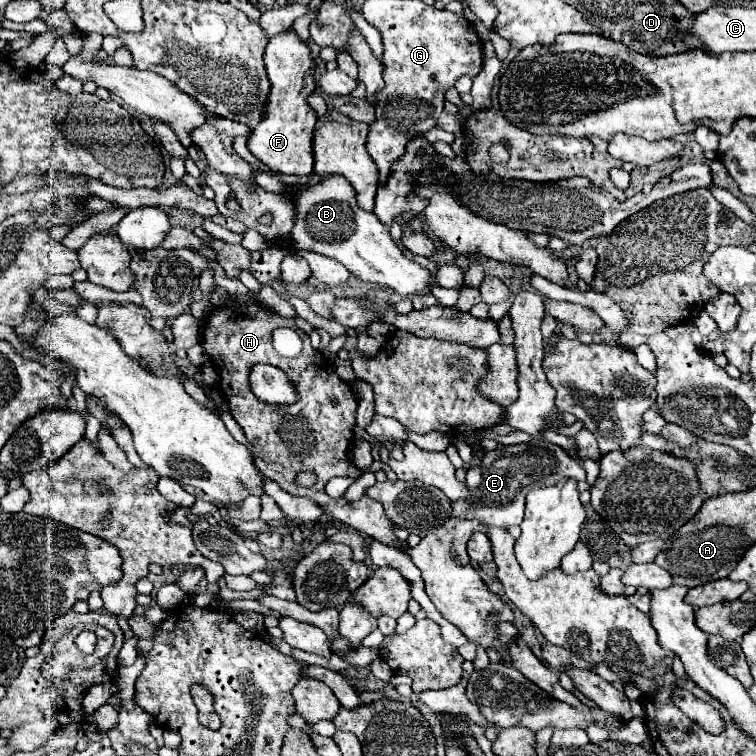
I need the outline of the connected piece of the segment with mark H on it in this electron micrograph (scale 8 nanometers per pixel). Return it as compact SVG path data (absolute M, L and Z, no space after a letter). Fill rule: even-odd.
M253 301L251 305L245 305L243 311L237 307L217 311L205 327L201 343L205 353L219 369L219 389L229 403L231 415L241 425L247 443L255 447L253 461L259 473L275 481L283 491L291 495L305 495L315 499L333 519L347 523L371 539L409 555L409 551L397 539L393 523L385 515L381 503L373 503L371 499L363 497L355 503L347 503L345 499L331 499L325 493L325 485L331 477L361 477L361 471L349 461L349 443L353 443L357 399L353 389L341 381L335 371L323 371L323 357L309 343L303 343L303 351L297 357L281 357L271 343L271 333L277 327L279 317L261 303ZM257 363L269 363L287 373L289 381L297 389L297 401L293 405L265 403L253 395L249 387L249 371ZM305 469L317 475L317 483L309 489L295 485L295 475Z

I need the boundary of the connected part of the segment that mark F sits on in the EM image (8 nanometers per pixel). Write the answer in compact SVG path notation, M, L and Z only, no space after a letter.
M285 29L271 37L265 47L265 67L271 81L269 107L261 123L253 129L247 147L267 167L285 175L313 173L313 131L317 113L309 105L309 95L315 91L315 61L307 41L299 39L293 29Z

